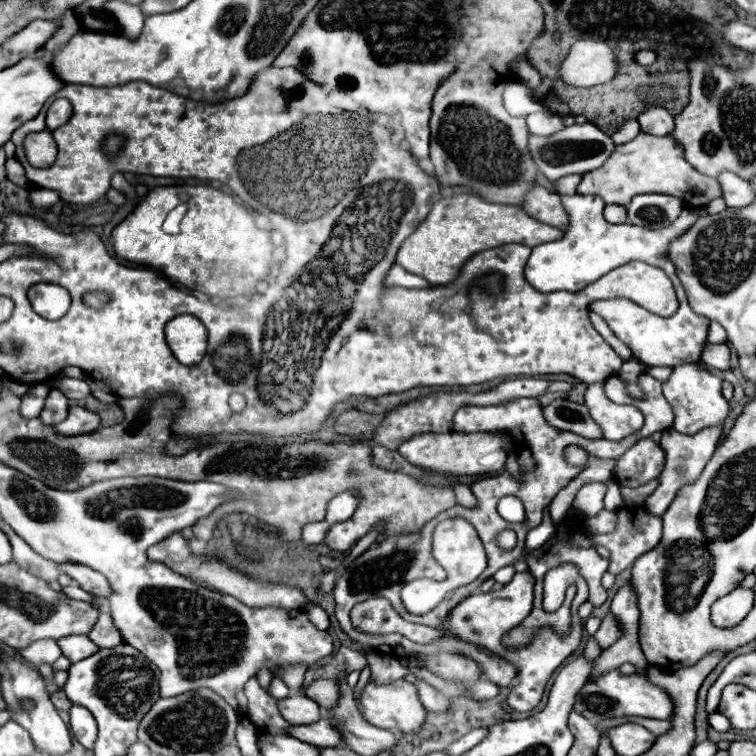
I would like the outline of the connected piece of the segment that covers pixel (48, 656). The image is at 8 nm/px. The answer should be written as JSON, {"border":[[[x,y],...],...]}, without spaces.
{"border":[[[54,639],[36,641],[36,643],[32,643],[28,649],[22,649],[22,651],[18,651],[18,653],[20,653],[28,663],[32,663],[34,667],[40,667],[42,663],[52,665],[52,663],[62,655]]]}

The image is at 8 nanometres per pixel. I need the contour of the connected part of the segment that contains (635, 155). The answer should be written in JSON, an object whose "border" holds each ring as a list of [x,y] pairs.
{"border":[[[640,133],[634,141],[618,145],[614,155],[596,171],[582,175],[578,185],[582,195],[600,195],[606,203],[628,205],[628,201],[638,193],[666,193],[680,197],[690,207],[706,207],[712,199],[722,197],[720,183],[714,177],[702,175],[684,161],[684,149],[672,137],[654,137]]]}

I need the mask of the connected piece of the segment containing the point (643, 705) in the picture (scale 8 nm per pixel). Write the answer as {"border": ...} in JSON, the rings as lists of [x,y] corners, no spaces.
{"border":[[[608,671],[596,681],[588,681],[578,693],[574,709],[594,723],[610,717],[670,719],[674,715],[674,703],[672,699],[668,699],[668,693],[664,689],[650,683],[644,675],[620,675],[618,671]]]}

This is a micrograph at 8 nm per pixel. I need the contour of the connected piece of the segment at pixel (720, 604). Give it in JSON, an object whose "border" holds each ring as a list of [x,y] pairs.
{"border":[[[736,587],[726,597],[718,599],[716,605],[712,605],[712,623],[716,627],[734,627],[738,625],[754,607],[754,591]]]}

